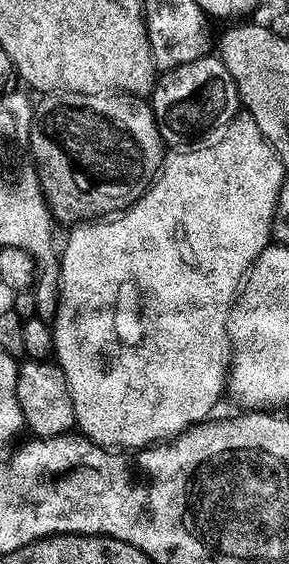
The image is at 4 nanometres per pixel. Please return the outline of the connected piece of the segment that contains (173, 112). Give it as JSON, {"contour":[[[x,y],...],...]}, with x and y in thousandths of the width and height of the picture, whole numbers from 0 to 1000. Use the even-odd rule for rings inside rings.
{"contour":[[[730,98],[678,105],[664,112],[637,112],[637,119],[571,124],[536,142],[533,163],[512,177],[564,252],[578,259],[616,261],[633,254],[668,252],[657,248],[682,236],[706,234],[751,211],[768,184],[792,172],[820,174],[820,168],[817,147],[803,133],[789,133],[789,119],[775,119],[765,99]]]}

